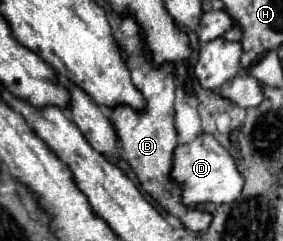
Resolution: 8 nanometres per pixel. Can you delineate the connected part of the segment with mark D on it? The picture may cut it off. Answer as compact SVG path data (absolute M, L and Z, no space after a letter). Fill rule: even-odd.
M201 133L191 143L177 145L173 151L173 169L171 181L181 185L181 203L185 207L195 207L201 203L233 203L243 189L243 177L235 167L233 157L223 149L213 135Z

